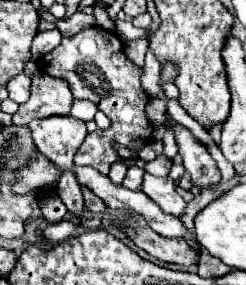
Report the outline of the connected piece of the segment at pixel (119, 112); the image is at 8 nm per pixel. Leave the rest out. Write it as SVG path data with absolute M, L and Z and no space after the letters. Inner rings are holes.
M92 26L92 28L78 32L76 36L62 38L58 48L54 48L50 54L46 54L38 60L38 68L42 72L46 72L48 76L64 78L70 84L74 98L94 102L98 106L98 110L102 110L112 120L112 128L108 128L106 132L100 132L98 136L94 136L94 132L92 132L86 136L86 140L82 142L82 146L76 152L76 158L74 158L76 166L92 166L104 176L108 174L108 170L114 162L124 162L128 168L136 166L136 162L138 162L136 154L146 142L152 140L154 126L148 122L146 112L144 112L146 104L150 102L150 96L142 88L144 68L136 66L124 54L122 40L114 32ZM112 142L122 144L124 148L132 150L134 156L122 158L112 148Z

